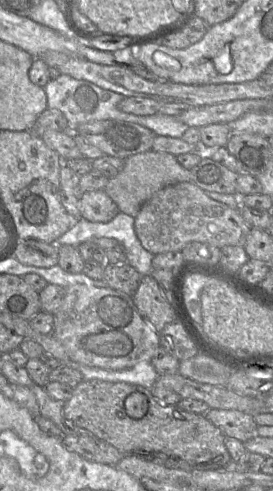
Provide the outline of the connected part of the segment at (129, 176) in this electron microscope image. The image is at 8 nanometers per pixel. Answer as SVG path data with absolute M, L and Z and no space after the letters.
M150 150L126 158L121 171L108 179L104 191L116 203L119 212L136 217L142 205L163 187L191 181L191 171L181 166L176 156Z

